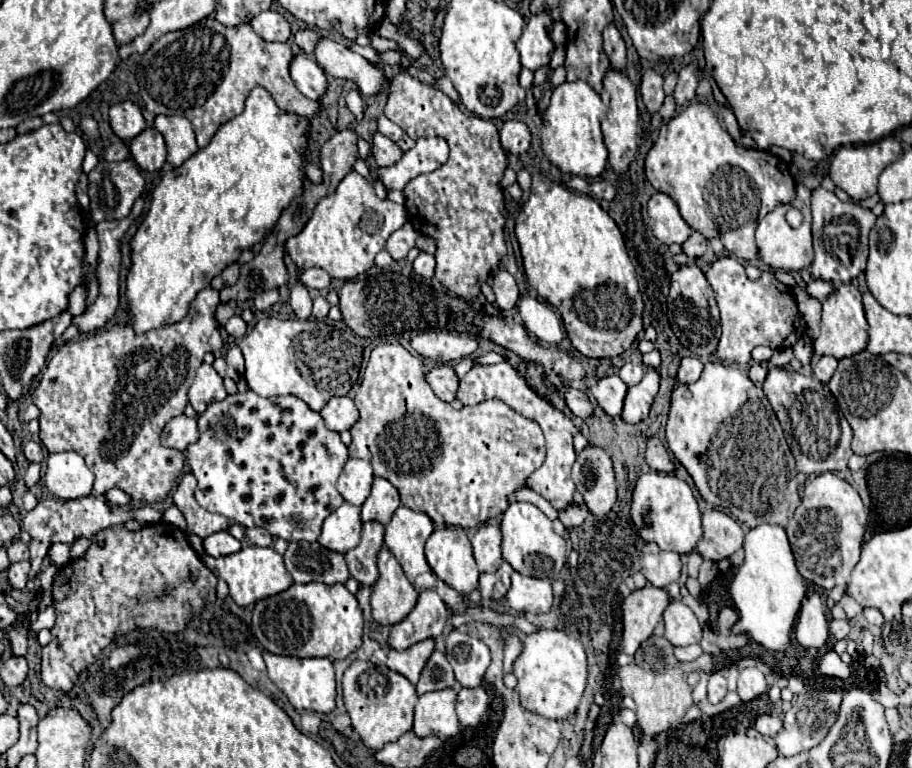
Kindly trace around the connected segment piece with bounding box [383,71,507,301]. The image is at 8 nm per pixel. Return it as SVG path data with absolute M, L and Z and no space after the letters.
M399 71L391 79L383 111L411 139L435 135L449 143L449 159L443 167L417 175L403 187L405 208L415 231L437 243L435 279L449 293L475 301L481 293L481 283L505 257L505 191L499 181L507 167L507 155L501 149L499 131L493 121L467 115L441 89L413 79L407 71Z

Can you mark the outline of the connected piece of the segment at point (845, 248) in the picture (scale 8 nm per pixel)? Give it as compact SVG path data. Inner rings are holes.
M823 187L813 189L811 195L811 213L813 213L813 275L823 281L849 281L865 271L867 261L867 235L875 225L875 215L871 209L865 209L857 203L841 201L833 191Z

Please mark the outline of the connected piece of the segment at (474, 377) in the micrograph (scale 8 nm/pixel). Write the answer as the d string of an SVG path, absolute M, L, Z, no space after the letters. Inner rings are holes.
M503 361L499 365L477 365L477 367L473 367L461 379L461 385L459 385L459 391L457 391L457 399L463 405L477 405L477 403L481 403L481 399L503 399L511 409L515 409L521 415L537 421L541 425L543 433L545 433L545 439L547 439L547 459L537 471L533 471L529 475L527 487L531 487L535 493L545 497L557 511L561 511L561 509L571 505L573 491L575 491L575 485L571 481L571 465L575 463L573 433L577 429L575 429L573 421L563 411L559 411L547 399L537 395L537 391L533 391L529 387L527 379L507 361Z

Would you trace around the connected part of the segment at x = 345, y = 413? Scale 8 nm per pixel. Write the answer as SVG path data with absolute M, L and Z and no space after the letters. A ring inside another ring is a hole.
M331 397L325 409L321 411L321 417L325 419L325 425L331 431L345 431L351 429L359 421L359 411L351 397Z

